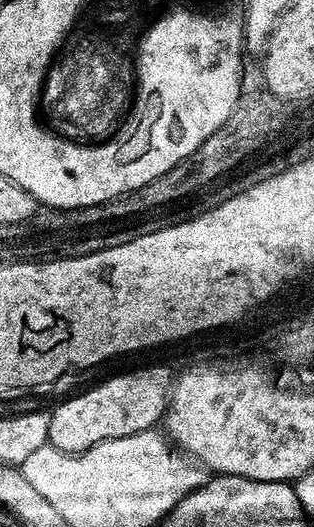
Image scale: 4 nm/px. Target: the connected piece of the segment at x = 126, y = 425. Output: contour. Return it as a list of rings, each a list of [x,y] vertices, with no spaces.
[[[144,366],[141,370],[128,370],[125,374],[116,374],[65,402],[60,402],[50,410],[50,430],[48,445],[67,454],[81,454],[106,440],[118,440],[122,436],[134,436],[143,430],[151,430],[163,419],[168,408],[168,395],[174,381],[173,371],[164,366]]]

